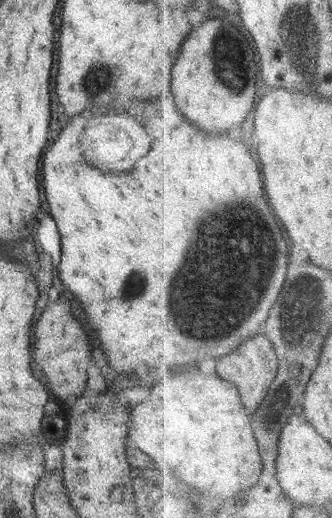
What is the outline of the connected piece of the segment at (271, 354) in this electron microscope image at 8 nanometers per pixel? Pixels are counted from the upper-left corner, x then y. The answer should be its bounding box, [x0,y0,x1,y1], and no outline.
[218,332,281,417]

